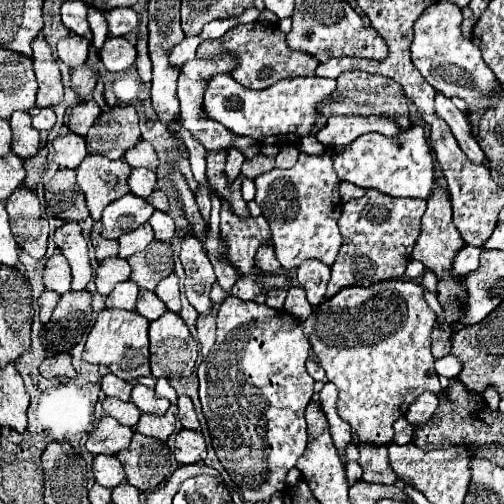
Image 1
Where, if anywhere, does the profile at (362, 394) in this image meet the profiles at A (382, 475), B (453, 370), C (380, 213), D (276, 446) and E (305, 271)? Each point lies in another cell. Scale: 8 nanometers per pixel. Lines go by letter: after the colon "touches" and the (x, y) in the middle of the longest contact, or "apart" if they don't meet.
A: touches (371, 444)
B: touches (435, 368)
C: touches (363, 286)
D: touches (308, 338)
E: touches (319, 304)

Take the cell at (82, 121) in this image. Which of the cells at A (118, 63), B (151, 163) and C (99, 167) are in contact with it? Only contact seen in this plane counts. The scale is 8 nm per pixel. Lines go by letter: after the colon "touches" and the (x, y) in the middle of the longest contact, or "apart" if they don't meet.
A: apart
B: apart
C: apart

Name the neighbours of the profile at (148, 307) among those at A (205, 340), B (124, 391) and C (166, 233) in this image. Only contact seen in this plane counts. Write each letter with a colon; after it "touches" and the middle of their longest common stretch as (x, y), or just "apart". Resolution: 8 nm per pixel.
A: apart
B: apart
C: apart

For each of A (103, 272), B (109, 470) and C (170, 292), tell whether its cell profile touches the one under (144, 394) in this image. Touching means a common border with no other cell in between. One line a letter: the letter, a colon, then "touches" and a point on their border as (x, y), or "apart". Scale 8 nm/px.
A: apart
B: apart
C: apart

